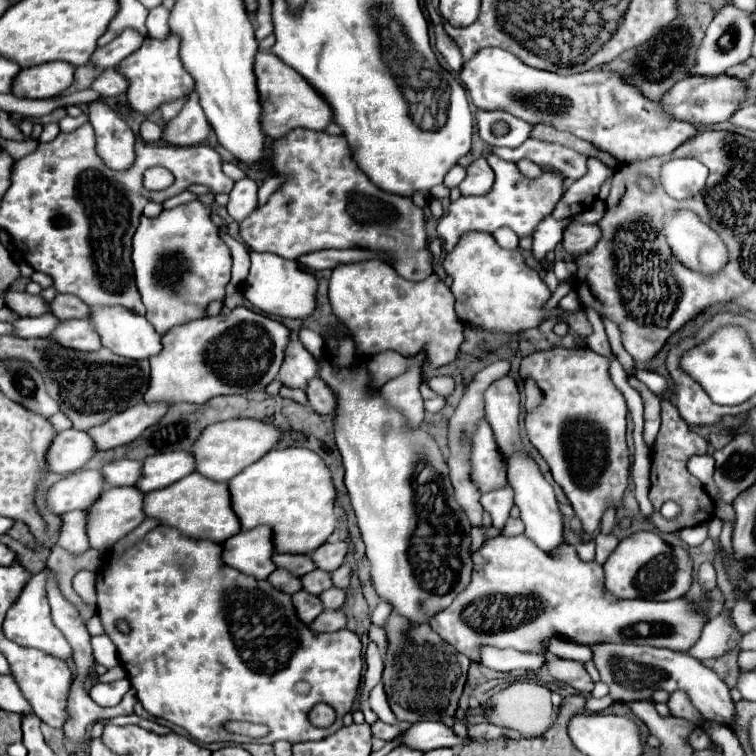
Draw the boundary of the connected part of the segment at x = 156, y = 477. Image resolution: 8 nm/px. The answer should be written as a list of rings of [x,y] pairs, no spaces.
[[[164,452],[154,454],[144,460],[144,474],[136,484],[142,492],[152,492],[158,488],[166,488],[180,478],[192,474],[196,470],[194,456],[190,452]]]

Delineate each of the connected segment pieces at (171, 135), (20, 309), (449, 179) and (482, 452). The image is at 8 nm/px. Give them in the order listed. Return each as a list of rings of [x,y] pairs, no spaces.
[[[192,92],[180,114],[166,124],[162,140],[166,142],[192,142],[192,146],[202,144],[208,138],[210,124],[198,104],[198,94]]]
[[[6,290],[2,296],[6,306],[18,316],[42,316],[48,312],[48,304],[42,300],[42,296],[32,296],[28,292],[16,290]]]
[[[454,166],[448,174],[446,174],[446,178],[444,178],[444,186],[446,188],[454,188],[454,186],[458,186],[462,180],[464,180],[464,174],[466,174],[466,168],[462,168],[462,166]]]
[[[486,420],[474,432],[474,454],[472,454],[472,478],[482,492],[502,488],[506,484],[506,462],[500,454],[494,434]]]

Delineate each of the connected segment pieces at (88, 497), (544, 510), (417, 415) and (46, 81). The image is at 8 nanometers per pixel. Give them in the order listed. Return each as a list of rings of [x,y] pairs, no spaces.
[[[80,470],[58,480],[48,492],[48,504],[54,512],[90,508],[102,494],[104,476],[100,470]]]
[[[516,458],[516,462],[508,462],[508,482],[514,488],[516,494],[516,506],[520,508],[520,518],[526,524],[526,536],[532,538],[532,542],[544,550],[546,554],[552,554],[566,544],[564,538],[564,516],[558,508],[558,500],[554,496],[554,488],[544,480],[544,476],[540,474],[538,466],[534,462],[520,462],[520,458]]]
[[[412,364],[404,374],[388,380],[382,386],[384,398],[398,410],[408,420],[408,426],[418,426],[424,420],[424,406],[422,406],[422,396],[420,396],[420,384],[422,384],[422,366]]]
[[[44,62],[40,66],[30,66],[28,70],[20,70],[20,74],[14,78],[14,86],[12,86],[12,94],[20,96],[20,98],[54,98],[58,94],[62,94],[74,80],[74,70],[76,66],[72,66],[70,62]]]

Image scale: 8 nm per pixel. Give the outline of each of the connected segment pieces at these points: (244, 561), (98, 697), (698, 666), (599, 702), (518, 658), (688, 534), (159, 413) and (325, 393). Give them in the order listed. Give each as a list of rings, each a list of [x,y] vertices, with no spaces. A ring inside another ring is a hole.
[[[258,526],[252,530],[242,530],[236,536],[228,538],[224,542],[224,562],[228,562],[228,566],[236,566],[240,570],[244,570],[244,574],[252,574],[254,578],[266,580],[274,570],[276,564],[272,562],[274,556],[274,532],[270,530],[270,526]]]
[[[126,678],[118,680],[118,682],[112,682],[112,684],[100,684],[100,682],[96,682],[90,688],[90,696],[100,706],[116,706],[124,698],[124,694],[128,690],[130,690],[130,682]]]
[[[592,644],[592,660],[594,666],[600,672],[600,678],[610,688],[610,696],[616,702],[634,702],[634,700],[652,700],[652,694],[656,690],[676,692],[682,690],[688,694],[692,704],[702,712],[706,720],[716,720],[724,726],[730,726],[734,722],[734,702],[730,698],[730,688],[720,680],[720,676],[704,666],[700,660],[688,656],[686,652],[676,652],[668,648],[654,648],[654,646],[638,646],[638,644]]]
[[[606,695],[602,698],[589,697],[585,707],[587,711],[596,713],[605,710],[613,702],[614,700],[609,695]]]
[[[484,648],[482,650],[482,664],[486,668],[498,672],[512,672],[512,670],[540,670],[546,664],[546,656],[532,654],[532,652],[518,652],[518,650],[500,650],[500,648]]]
[[[700,524],[700,526],[694,526],[694,528],[684,528],[684,530],[680,532],[680,538],[682,538],[688,546],[700,546],[700,544],[708,538],[706,524]]]
[[[152,402],[152,404],[136,404],[120,414],[114,414],[104,426],[96,426],[88,430],[96,442],[98,450],[110,450],[122,444],[128,444],[142,436],[142,432],[164,418],[168,412],[168,402]]]
[[[314,376],[308,384],[306,384],[306,396],[310,406],[324,416],[332,416],[332,408],[336,408],[336,396],[332,394],[332,390],[318,378]]]

